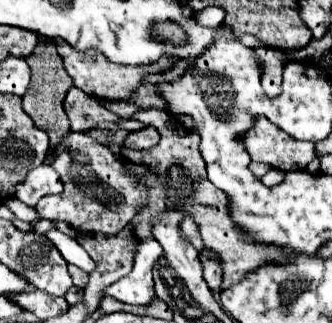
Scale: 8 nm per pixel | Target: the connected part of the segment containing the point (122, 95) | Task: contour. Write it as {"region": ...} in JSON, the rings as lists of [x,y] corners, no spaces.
{"region":[[[57,39],[57,53],[63,59],[63,67],[67,69],[69,77],[73,79],[73,85],[81,89],[87,95],[101,97],[101,99],[127,99],[131,93],[141,85],[141,79],[145,75],[153,75],[153,65],[151,69],[135,69],[135,67],[123,67],[107,61],[105,57],[99,57],[99,53],[89,53],[89,57],[79,57],[79,51],[69,49],[69,45],[63,39]]]}

